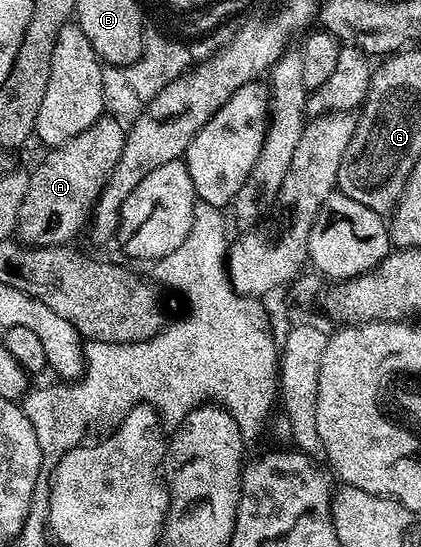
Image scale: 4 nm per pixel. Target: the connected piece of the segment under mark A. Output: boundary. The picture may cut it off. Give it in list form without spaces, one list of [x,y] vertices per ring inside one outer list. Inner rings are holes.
[[[104,115],[88,131],[80,131],[76,139],[51,148],[42,165],[32,169],[24,203],[20,203],[20,215],[16,222],[17,240],[27,247],[40,245],[64,245],[89,222],[98,196],[108,183],[116,163],[120,163],[120,151],[124,151],[126,129],[117,117]]]

